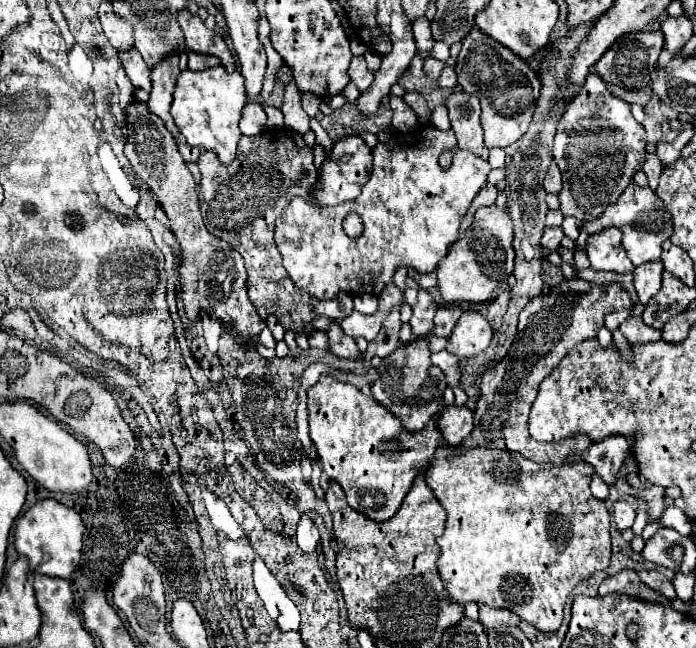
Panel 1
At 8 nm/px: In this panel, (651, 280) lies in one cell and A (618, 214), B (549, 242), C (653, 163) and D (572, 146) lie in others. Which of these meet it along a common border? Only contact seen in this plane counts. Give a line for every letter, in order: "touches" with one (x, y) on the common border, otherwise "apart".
A: touches (648, 261)
B: apart
C: apart
D: apart

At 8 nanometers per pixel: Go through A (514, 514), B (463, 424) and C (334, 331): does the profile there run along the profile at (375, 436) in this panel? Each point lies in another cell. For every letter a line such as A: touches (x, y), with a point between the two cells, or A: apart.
A: touches (431, 460)
B: touches (438, 429)
C: apart

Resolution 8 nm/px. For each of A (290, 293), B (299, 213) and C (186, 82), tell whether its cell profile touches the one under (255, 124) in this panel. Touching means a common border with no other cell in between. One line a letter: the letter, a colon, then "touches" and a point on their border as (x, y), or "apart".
A: touches (256, 135)
B: apart
C: touches (240, 119)

